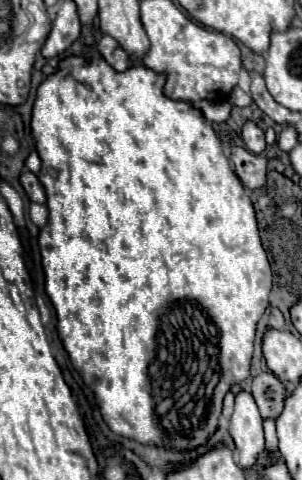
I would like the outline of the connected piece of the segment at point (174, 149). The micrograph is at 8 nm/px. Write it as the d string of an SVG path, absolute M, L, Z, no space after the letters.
M71 56L61 60L59 72L45 78L37 90L31 118L31 134L37 142L41 156L39 180L47 192L49 224L41 228L39 248L45 270L45 292L57 314L57 334L69 354L75 370L83 376L83 382L93 390L97 408L111 432L135 440L143 446L159 446L181 454L203 448L211 434L217 430L217 422L223 408L223 398L233 384L249 378L253 342L257 322L267 308L267 296L271 292L271 266L259 240L255 210L243 184L235 176L227 156L223 154L217 132L201 120L201 112L193 112L187 102L169 100L161 90L165 76L157 74L143 64L131 66L123 74L113 72L105 60L95 56L85 64L83 56Z

